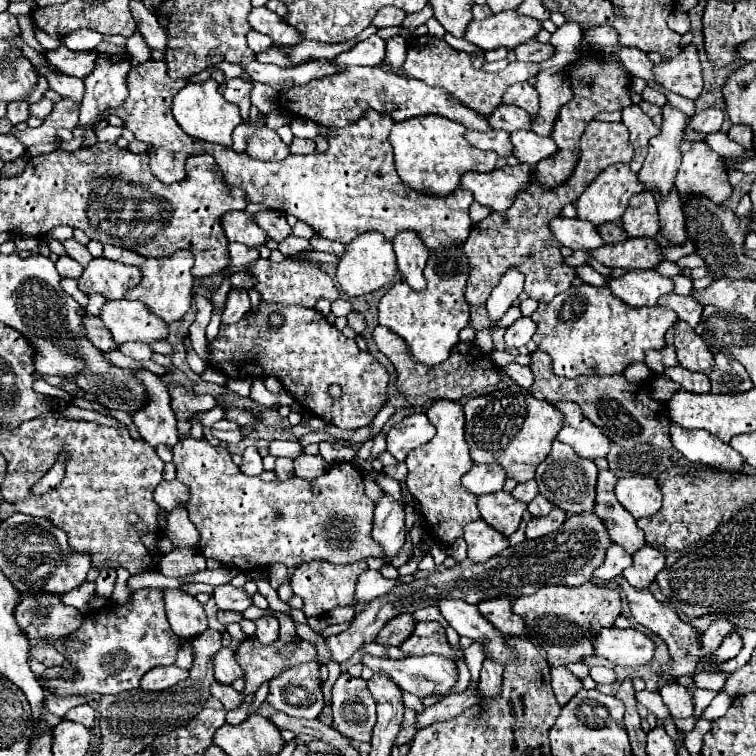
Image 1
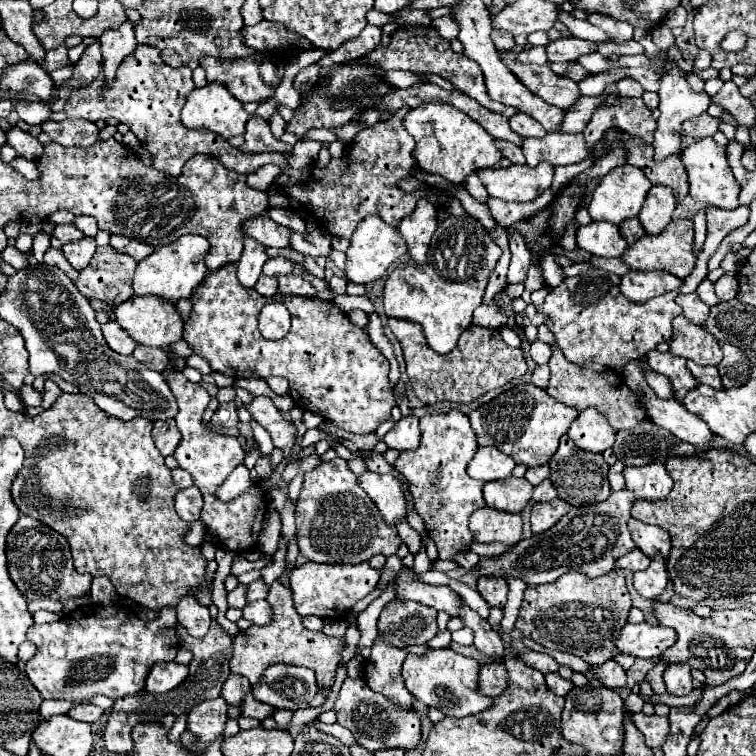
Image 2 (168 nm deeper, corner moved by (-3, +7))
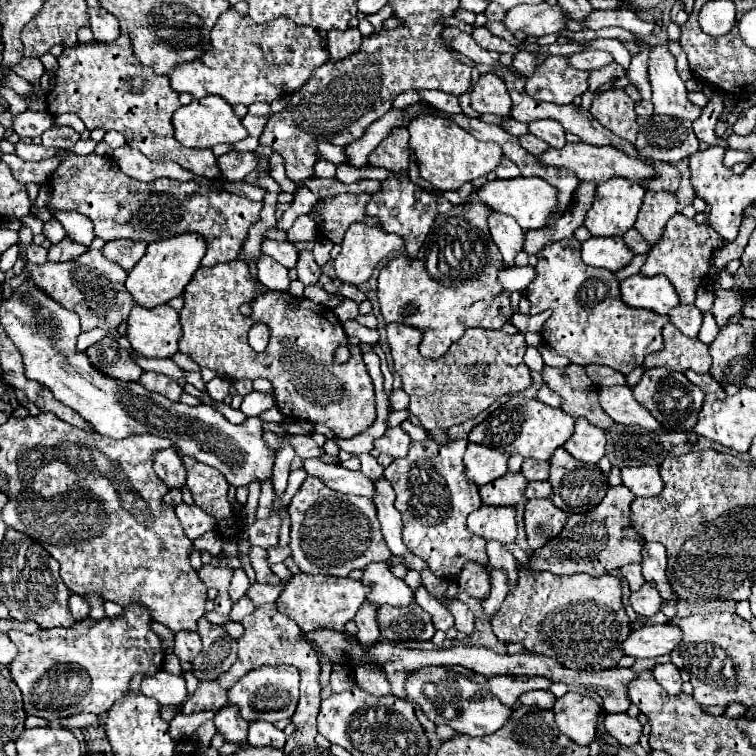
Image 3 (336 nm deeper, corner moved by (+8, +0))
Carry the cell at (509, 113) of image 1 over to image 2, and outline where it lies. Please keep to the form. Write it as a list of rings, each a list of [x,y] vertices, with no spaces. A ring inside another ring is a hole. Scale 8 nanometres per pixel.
[[[517,112],[515,116],[511,116],[511,118],[507,118],[509,120],[509,126],[511,126],[511,130],[513,132],[517,132],[517,134],[521,134],[521,136],[545,136],[543,132],[545,132],[545,128],[535,120],[535,118],[531,118],[531,116],[527,116],[525,112]]]

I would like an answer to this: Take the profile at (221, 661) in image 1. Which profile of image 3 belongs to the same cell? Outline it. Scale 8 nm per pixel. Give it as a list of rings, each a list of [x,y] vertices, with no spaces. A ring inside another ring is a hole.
[[[222,707],[218,711],[218,715],[214,717],[214,725],[216,731],[224,737],[224,741],[228,743],[238,743],[238,745],[246,745],[248,741],[248,721],[244,721],[240,717],[238,707]]]

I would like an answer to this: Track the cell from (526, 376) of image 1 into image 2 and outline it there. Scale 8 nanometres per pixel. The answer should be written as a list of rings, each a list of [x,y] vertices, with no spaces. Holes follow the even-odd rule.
[[[537,366],[531,374],[531,382],[539,388],[547,388],[549,382],[549,366]]]

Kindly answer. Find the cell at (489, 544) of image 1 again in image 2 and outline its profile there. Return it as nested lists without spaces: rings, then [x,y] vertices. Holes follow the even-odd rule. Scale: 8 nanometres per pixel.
[[[487,506],[471,514],[469,528],[473,532],[475,542],[481,542],[481,544],[505,542],[513,546],[521,540],[521,534],[523,534],[523,522],[519,514],[499,512]]]

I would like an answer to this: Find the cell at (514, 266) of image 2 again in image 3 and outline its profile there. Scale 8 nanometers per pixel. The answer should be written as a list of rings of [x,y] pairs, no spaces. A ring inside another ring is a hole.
[[[498,211],[490,213],[488,225],[490,225],[492,239],[496,241],[500,253],[504,255],[504,263],[508,267],[512,267],[514,265],[514,257],[522,249],[524,231],[520,229],[520,225],[510,215],[504,215],[504,213],[498,213]]]

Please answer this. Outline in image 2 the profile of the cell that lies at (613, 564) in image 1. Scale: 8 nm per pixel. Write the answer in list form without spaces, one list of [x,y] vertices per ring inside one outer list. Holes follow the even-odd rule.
[[[635,548],[635,550],[627,552],[625,556],[621,556],[621,558],[615,562],[615,568],[619,568],[619,570],[627,568],[627,570],[635,572],[635,570],[643,570],[643,568],[647,568],[649,562],[651,562],[651,560],[649,560],[643,552],[639,552],[639,548]]]

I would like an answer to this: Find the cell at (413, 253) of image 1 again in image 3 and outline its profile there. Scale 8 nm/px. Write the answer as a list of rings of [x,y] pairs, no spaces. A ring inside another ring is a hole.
[[[406,171],[390,173],[388,179],[382,181],[380,191],[370,197],[368,207],[366,207],[366,215],[376,217],[380,221],[382,231],[400,235],[406,241],[406,253],[410,257],[416,257],[424,239],[426,239],[426,235],[428,235],[428,231],[430,231],[430,225],[434,223],[434,219],[438,215],[436,195],[432,195],[430,191],[412,183],[410,177],[406,175]]]

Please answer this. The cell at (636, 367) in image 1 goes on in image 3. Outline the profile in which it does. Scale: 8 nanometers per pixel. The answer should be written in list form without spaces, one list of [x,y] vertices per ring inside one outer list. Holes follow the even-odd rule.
[[[626,385],[620,387],[602,387],[598,389],[598,399],[600,407],[616,421],[622,425],[638,425],[644,429],[662,429],[660,423],[650,415],[648,409],[636,403],[632,397],[632,391]]]

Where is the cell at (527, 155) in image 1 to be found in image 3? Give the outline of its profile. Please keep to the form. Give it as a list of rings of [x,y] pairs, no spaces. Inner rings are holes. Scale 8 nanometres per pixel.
[[[582,141],[580,143],[568,143],[562,149],[546,151],[542,157],[538,157],[538,161],[544,163],[544,165],[570,169],[570,171],[574,171],[578,175],[580,181],[594,181],[594,183],[604,183],[604,181],[608,181],[612,177],[624,177],[624,179],[628,179],[632,183],[642,185],[646,179],[656,177],[656,171],[654,171],[654,167],[650,163],[628,157],[626,153],[622,153],[616,147],[596,147],[596,145],[588,145],[588,143],[582,143]]]

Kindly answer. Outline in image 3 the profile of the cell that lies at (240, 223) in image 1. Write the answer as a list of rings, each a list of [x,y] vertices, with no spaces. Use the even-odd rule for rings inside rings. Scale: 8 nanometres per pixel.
[[[264,239],[262,253],[274,257],[286,269],[294,269],[296,261],[298,261],[298,249],[296,249],[296,245],[288,243],[288,241],[270,241],[270,239]]]

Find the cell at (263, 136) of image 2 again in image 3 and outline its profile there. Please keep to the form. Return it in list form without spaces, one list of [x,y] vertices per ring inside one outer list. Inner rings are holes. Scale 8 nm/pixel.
[[[230,151],[230,153],[222,155],[222,157],[218,157],[216,165],[220,167],[222,179],[226,179],[226,181],[242,181],[256,167],[256,155],[254,153]]]

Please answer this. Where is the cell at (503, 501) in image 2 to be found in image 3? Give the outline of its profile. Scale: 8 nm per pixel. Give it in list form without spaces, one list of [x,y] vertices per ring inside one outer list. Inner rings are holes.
[[[506,473],[500,479],[480,487],[480,497],[486,505],[516,505],[522,501],[528,481],[524,475],[518,473]]]

